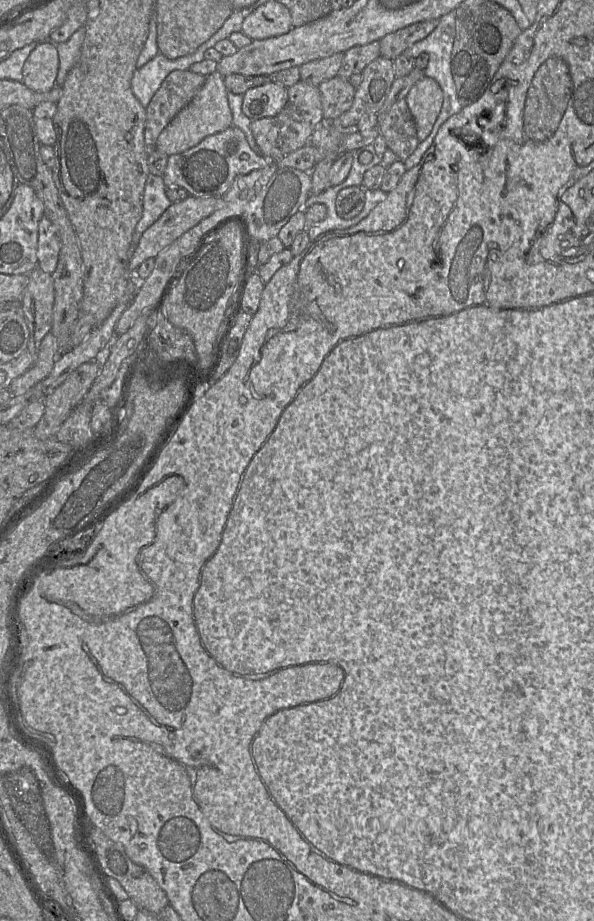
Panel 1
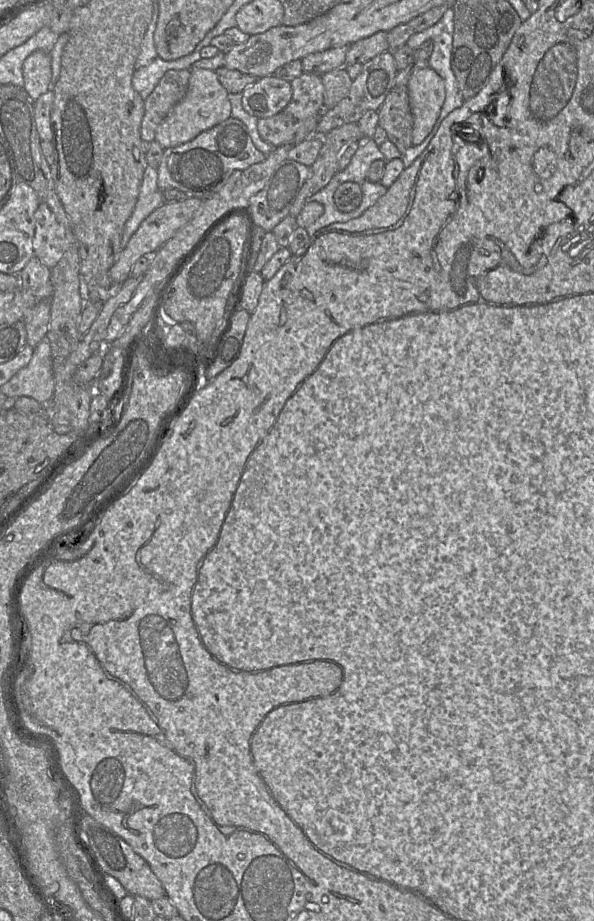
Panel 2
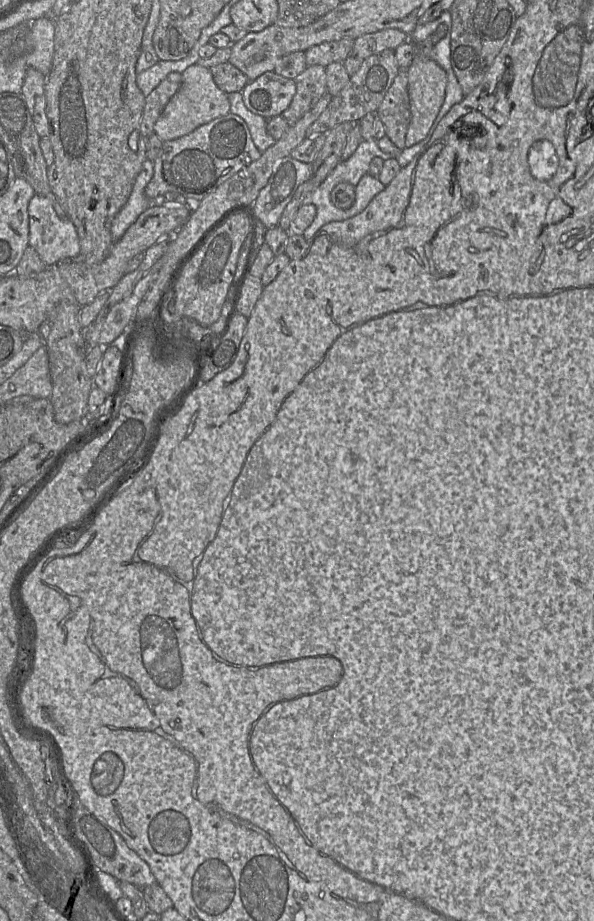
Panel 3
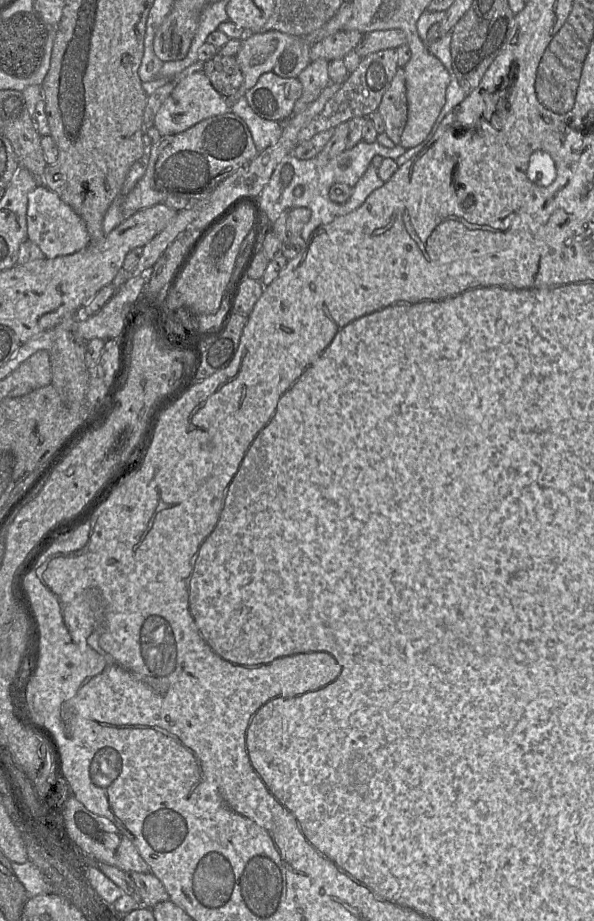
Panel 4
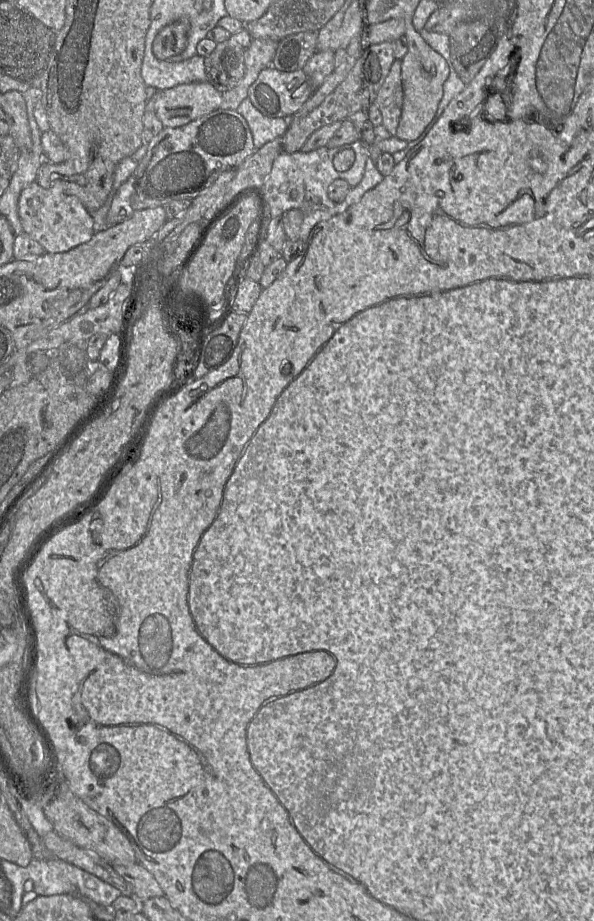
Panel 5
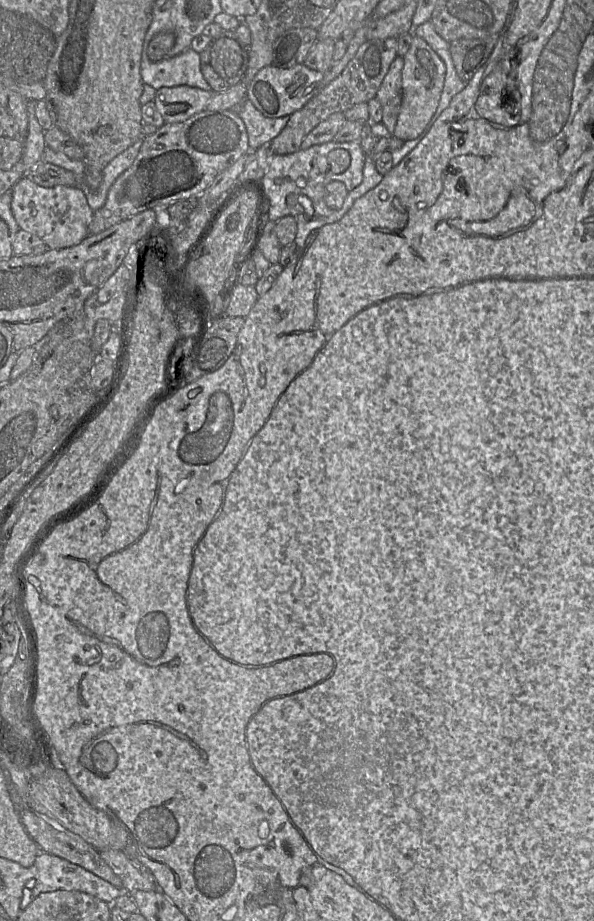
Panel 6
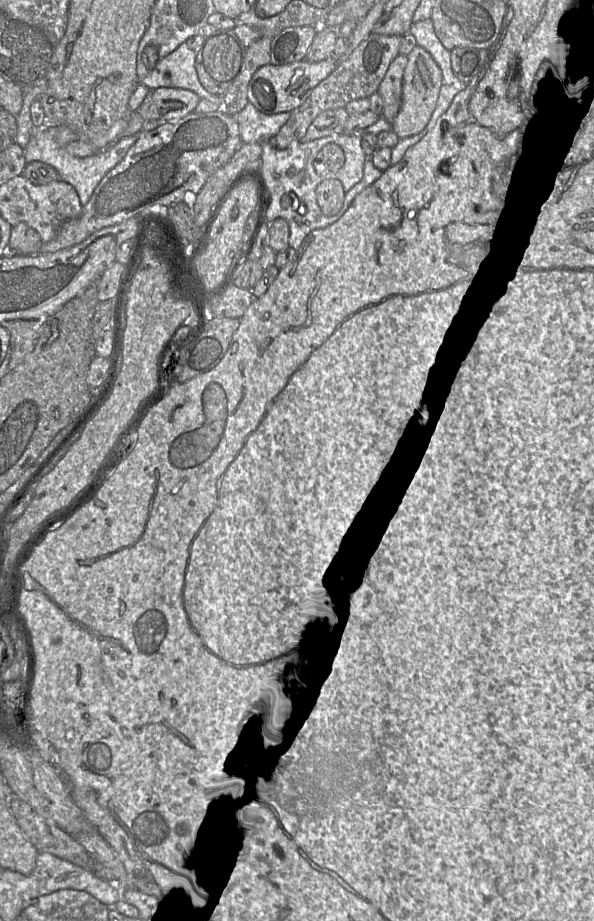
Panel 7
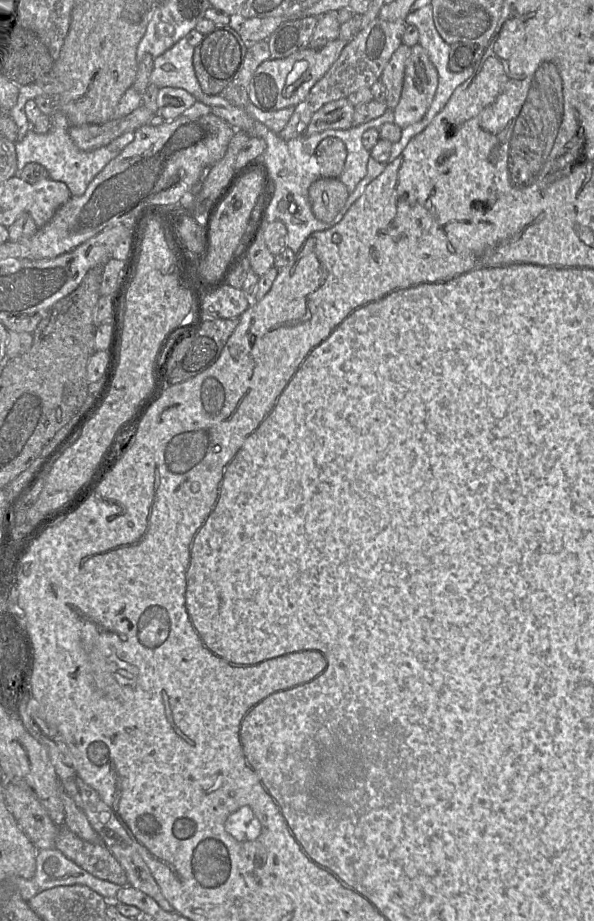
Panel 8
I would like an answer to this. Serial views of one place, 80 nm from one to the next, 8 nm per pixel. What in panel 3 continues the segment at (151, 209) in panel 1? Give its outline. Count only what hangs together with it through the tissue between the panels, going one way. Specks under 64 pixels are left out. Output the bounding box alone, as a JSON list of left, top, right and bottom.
[111,159,154,242]

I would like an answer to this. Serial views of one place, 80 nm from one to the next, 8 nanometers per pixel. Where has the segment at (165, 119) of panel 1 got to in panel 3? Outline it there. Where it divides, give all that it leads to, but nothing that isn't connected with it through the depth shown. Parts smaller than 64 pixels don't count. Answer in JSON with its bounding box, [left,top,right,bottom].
[140,72,182,138]

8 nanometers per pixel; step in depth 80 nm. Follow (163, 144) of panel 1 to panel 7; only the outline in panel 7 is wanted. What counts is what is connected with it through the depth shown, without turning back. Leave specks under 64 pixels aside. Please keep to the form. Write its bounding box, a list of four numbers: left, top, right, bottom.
[151,87,201,122]

